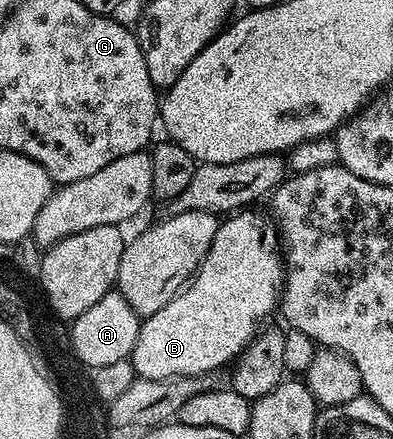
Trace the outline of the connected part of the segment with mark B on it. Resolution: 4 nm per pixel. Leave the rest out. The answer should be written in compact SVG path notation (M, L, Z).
M244 208L224 217L213 236L213 244L209 244L209 252L199 261L195 277L173 300L169 300L169 304L165 304L165 308L142 319L130 357L138 377L165 380L177 376L210 375L210 370L219 370L226 362L227 365L234 363L240 352L255 339L266 323L263 321L274 310L276 313L285 263L281 257L276 227L269 221L268 215L263 214L258 214L255 208Z

